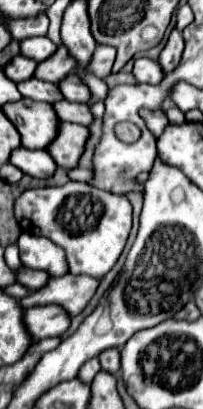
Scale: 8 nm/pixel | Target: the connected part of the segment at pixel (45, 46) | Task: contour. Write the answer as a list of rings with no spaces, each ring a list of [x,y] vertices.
[[[40,36],[40,38],[26,38],[24,42],[20,42],[20,52],[26,56],[26,58],[32,58],[36,62],[42,62],[44,58],[52,56],[56,50],[56,44],[52,44],[46,36]]]

